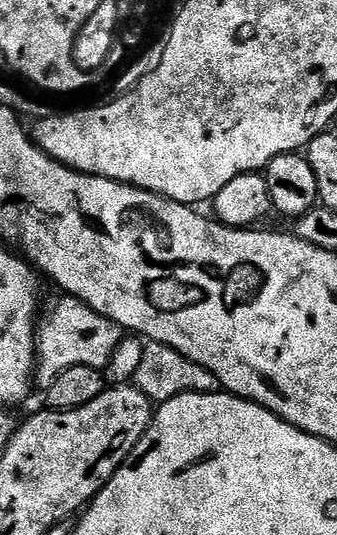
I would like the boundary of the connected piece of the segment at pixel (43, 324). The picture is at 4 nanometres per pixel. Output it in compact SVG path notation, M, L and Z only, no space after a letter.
M63 297L63 300L42 316L37 327L37 383L45 389L65 373L65 369L73 369L77 365L106 368L119 342L125 338L122 327L118 327L109 317L101 317L93 308L87 307L80 299Z

